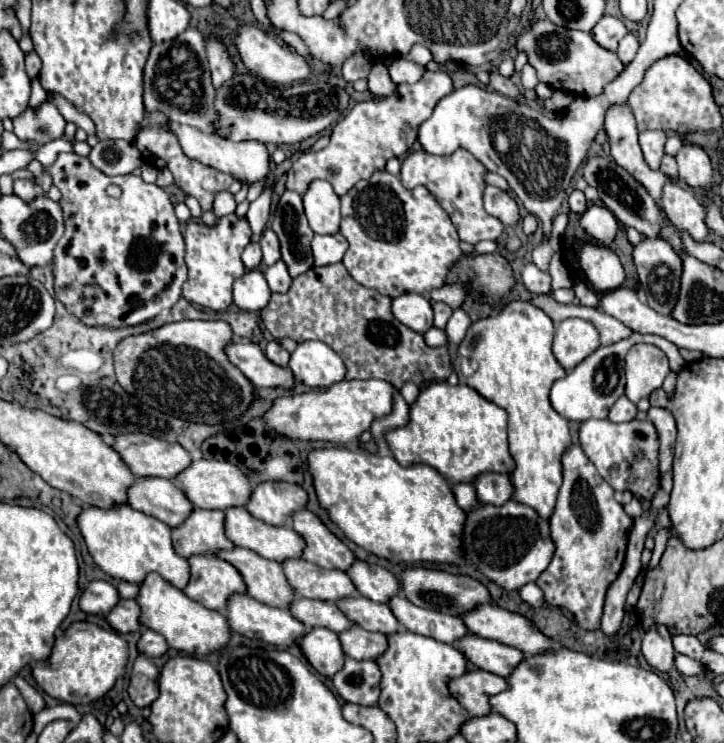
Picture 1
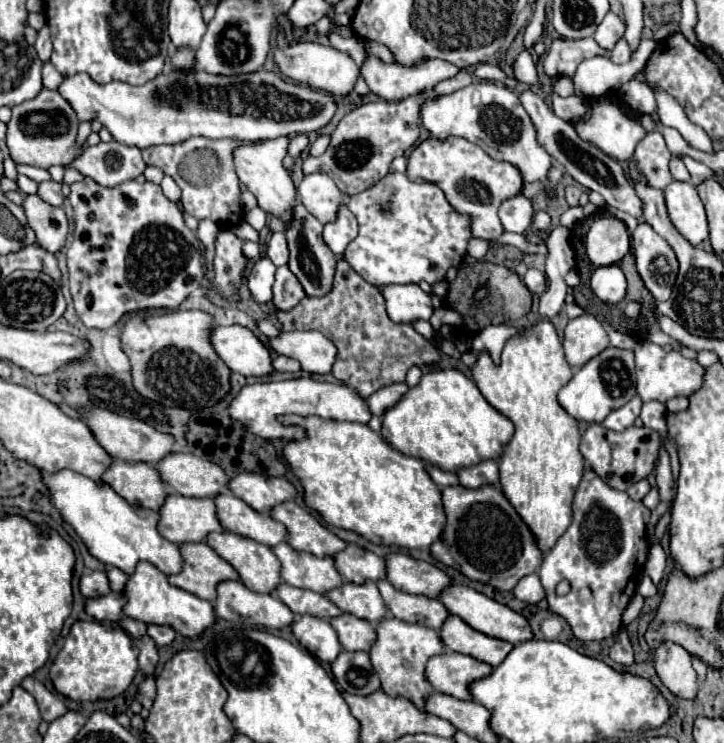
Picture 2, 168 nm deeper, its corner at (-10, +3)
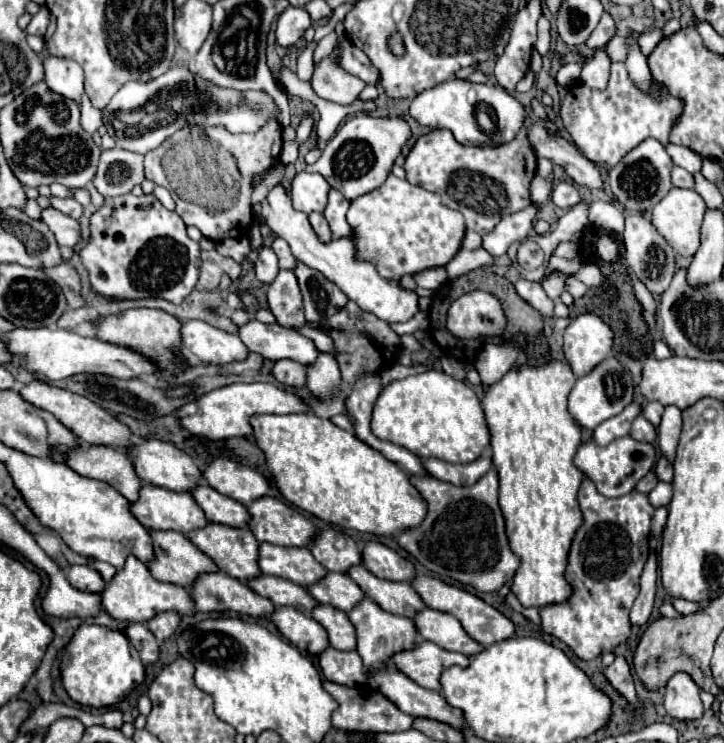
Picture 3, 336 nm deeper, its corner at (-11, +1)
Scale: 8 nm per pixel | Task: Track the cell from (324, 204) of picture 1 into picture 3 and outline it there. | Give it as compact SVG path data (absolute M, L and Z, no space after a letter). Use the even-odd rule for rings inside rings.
M297 173L291 183L291 199L293 207L303 213L323 213L329 197L329 183L319 173Z

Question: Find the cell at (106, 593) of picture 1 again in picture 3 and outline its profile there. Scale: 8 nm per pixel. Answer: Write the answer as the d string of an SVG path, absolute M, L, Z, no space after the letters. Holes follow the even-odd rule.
M73 565L67 571L67 579L69 583L79 589L79 591L89 591L89 593L101 593L105 589L105 581L103 577L87 565Z

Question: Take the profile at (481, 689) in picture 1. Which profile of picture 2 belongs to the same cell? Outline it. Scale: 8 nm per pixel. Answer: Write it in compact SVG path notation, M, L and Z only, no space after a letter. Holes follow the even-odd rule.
M454 651L434 655L426 663L426 681L434 687L434 691L452 695L456 699L472 699L468 691L470 683L490 673L492 667L488 663Z

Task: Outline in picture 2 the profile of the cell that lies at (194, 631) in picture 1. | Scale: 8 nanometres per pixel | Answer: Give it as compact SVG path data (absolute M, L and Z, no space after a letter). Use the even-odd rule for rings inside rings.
M138 563L134 573L128 577L126 585L124 585L124 595L126 595L126 605L124 605L124 615L136 621L144 621L144 623L156 623L156 625L170 625L174 627L174 631L178 631L184 637L198 637L204 627L214 623L214 609L212 603L184 591L178 589L174 585L168 583L166 575L162 571L158 571L154 565L150 563Z

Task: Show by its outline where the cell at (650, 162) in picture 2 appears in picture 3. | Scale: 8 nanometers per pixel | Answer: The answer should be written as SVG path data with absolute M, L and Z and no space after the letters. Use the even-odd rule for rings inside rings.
M645 139L609 171L611 191L627 211L647 211L659 203L659 199L663 199L663 195L667 195L667 191L673 187L669 175L671 167L673 161L667 155L665 147L657 139Z

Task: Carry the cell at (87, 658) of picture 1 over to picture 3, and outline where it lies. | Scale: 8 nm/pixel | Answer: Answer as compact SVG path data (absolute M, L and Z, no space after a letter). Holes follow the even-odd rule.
M79 625L61 659L61 681L65 691L75 703L89 707L115 705L143 683L145 672L138 652L129 645L125 633L101 625Z

